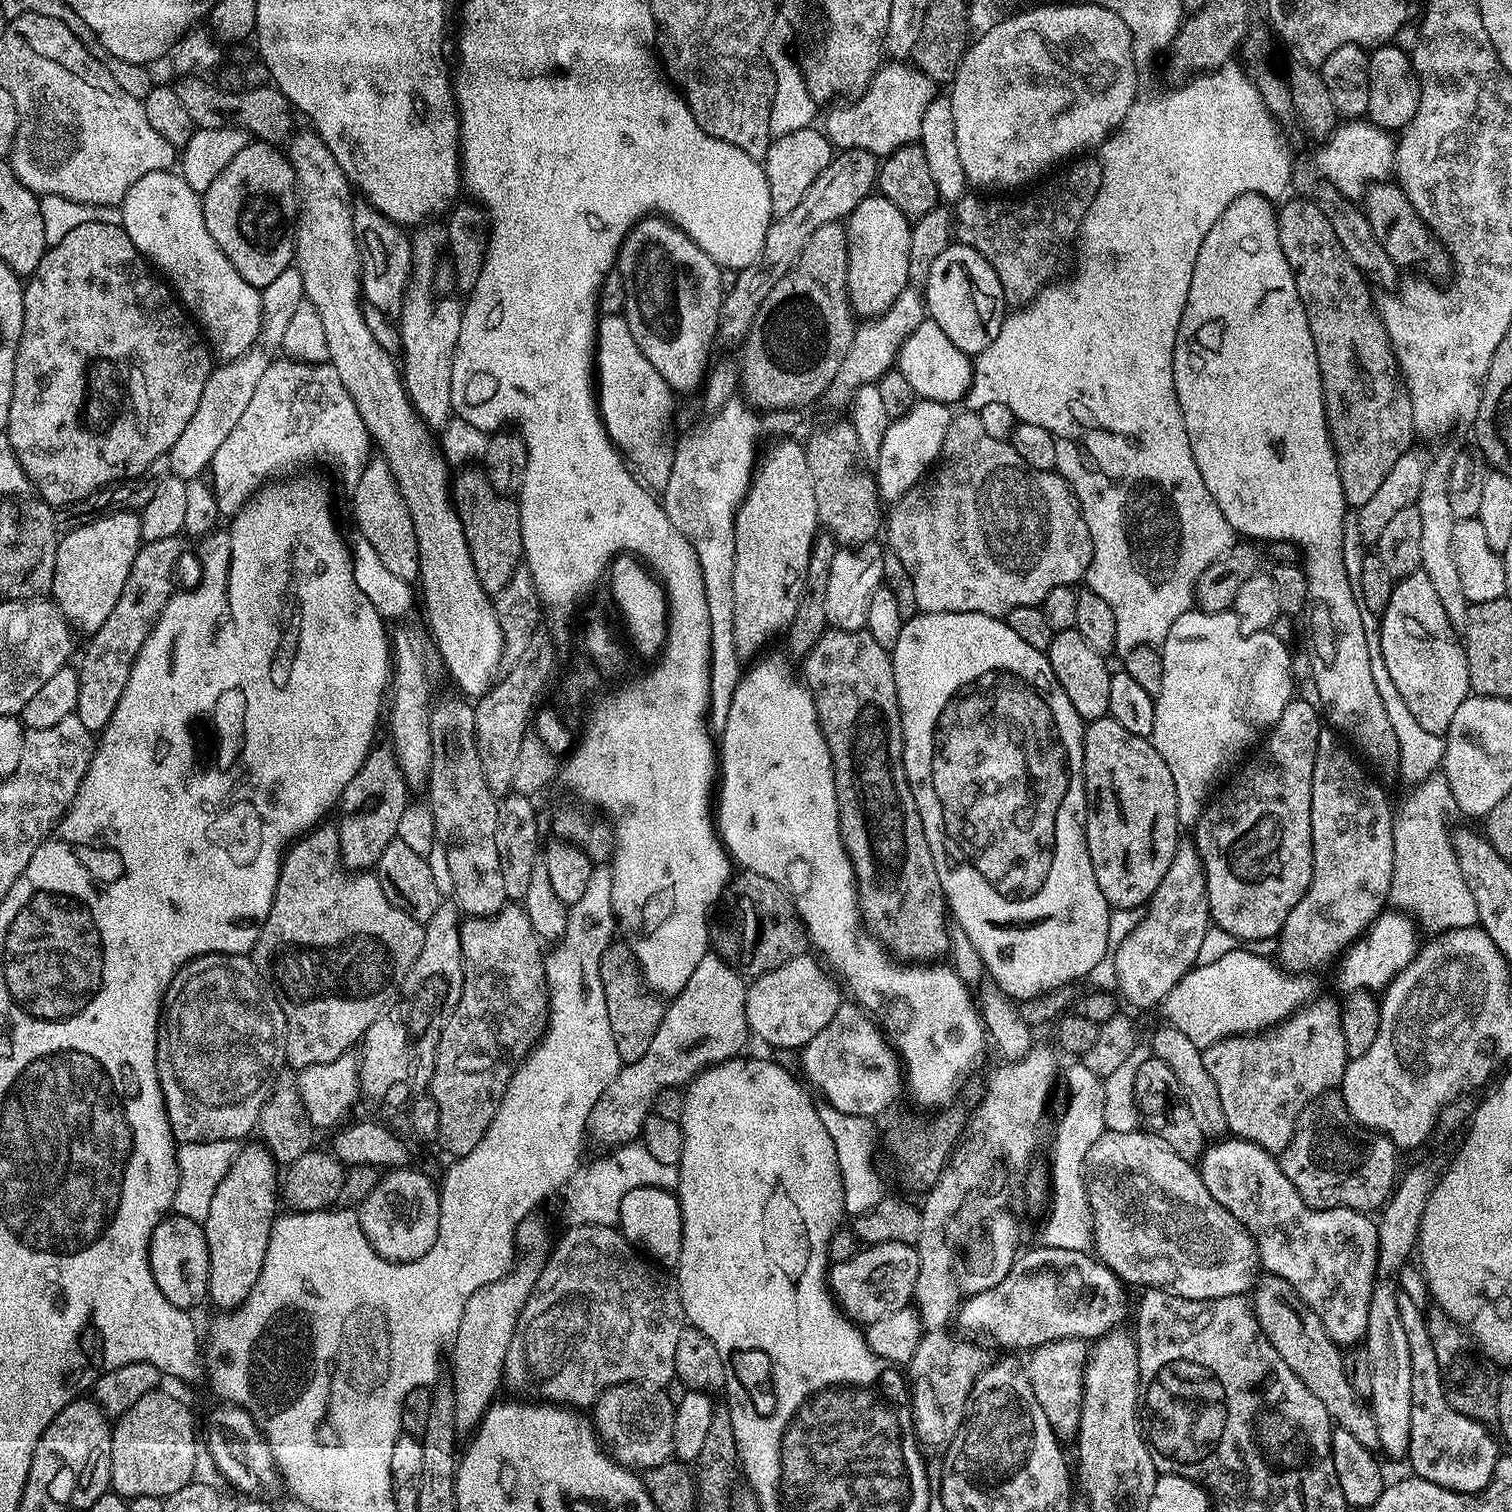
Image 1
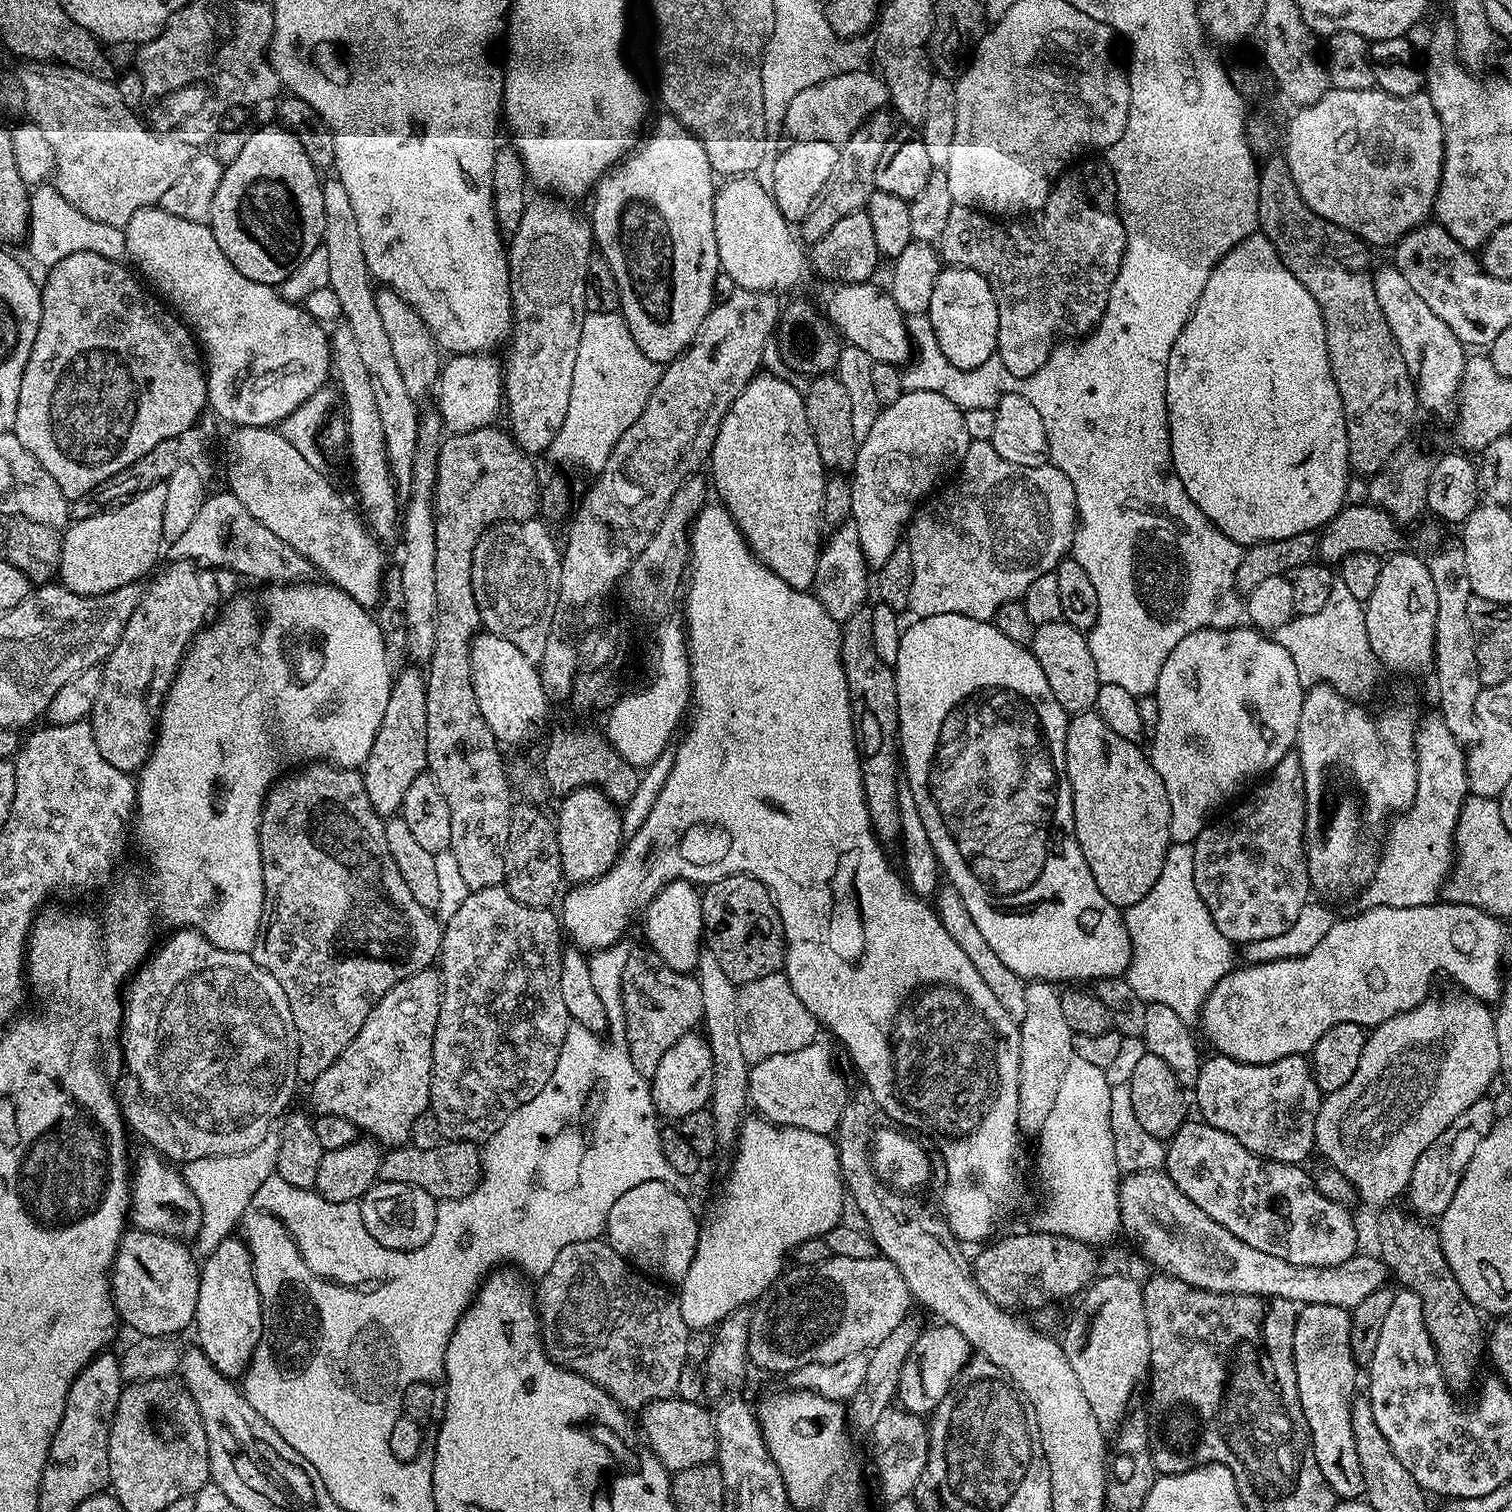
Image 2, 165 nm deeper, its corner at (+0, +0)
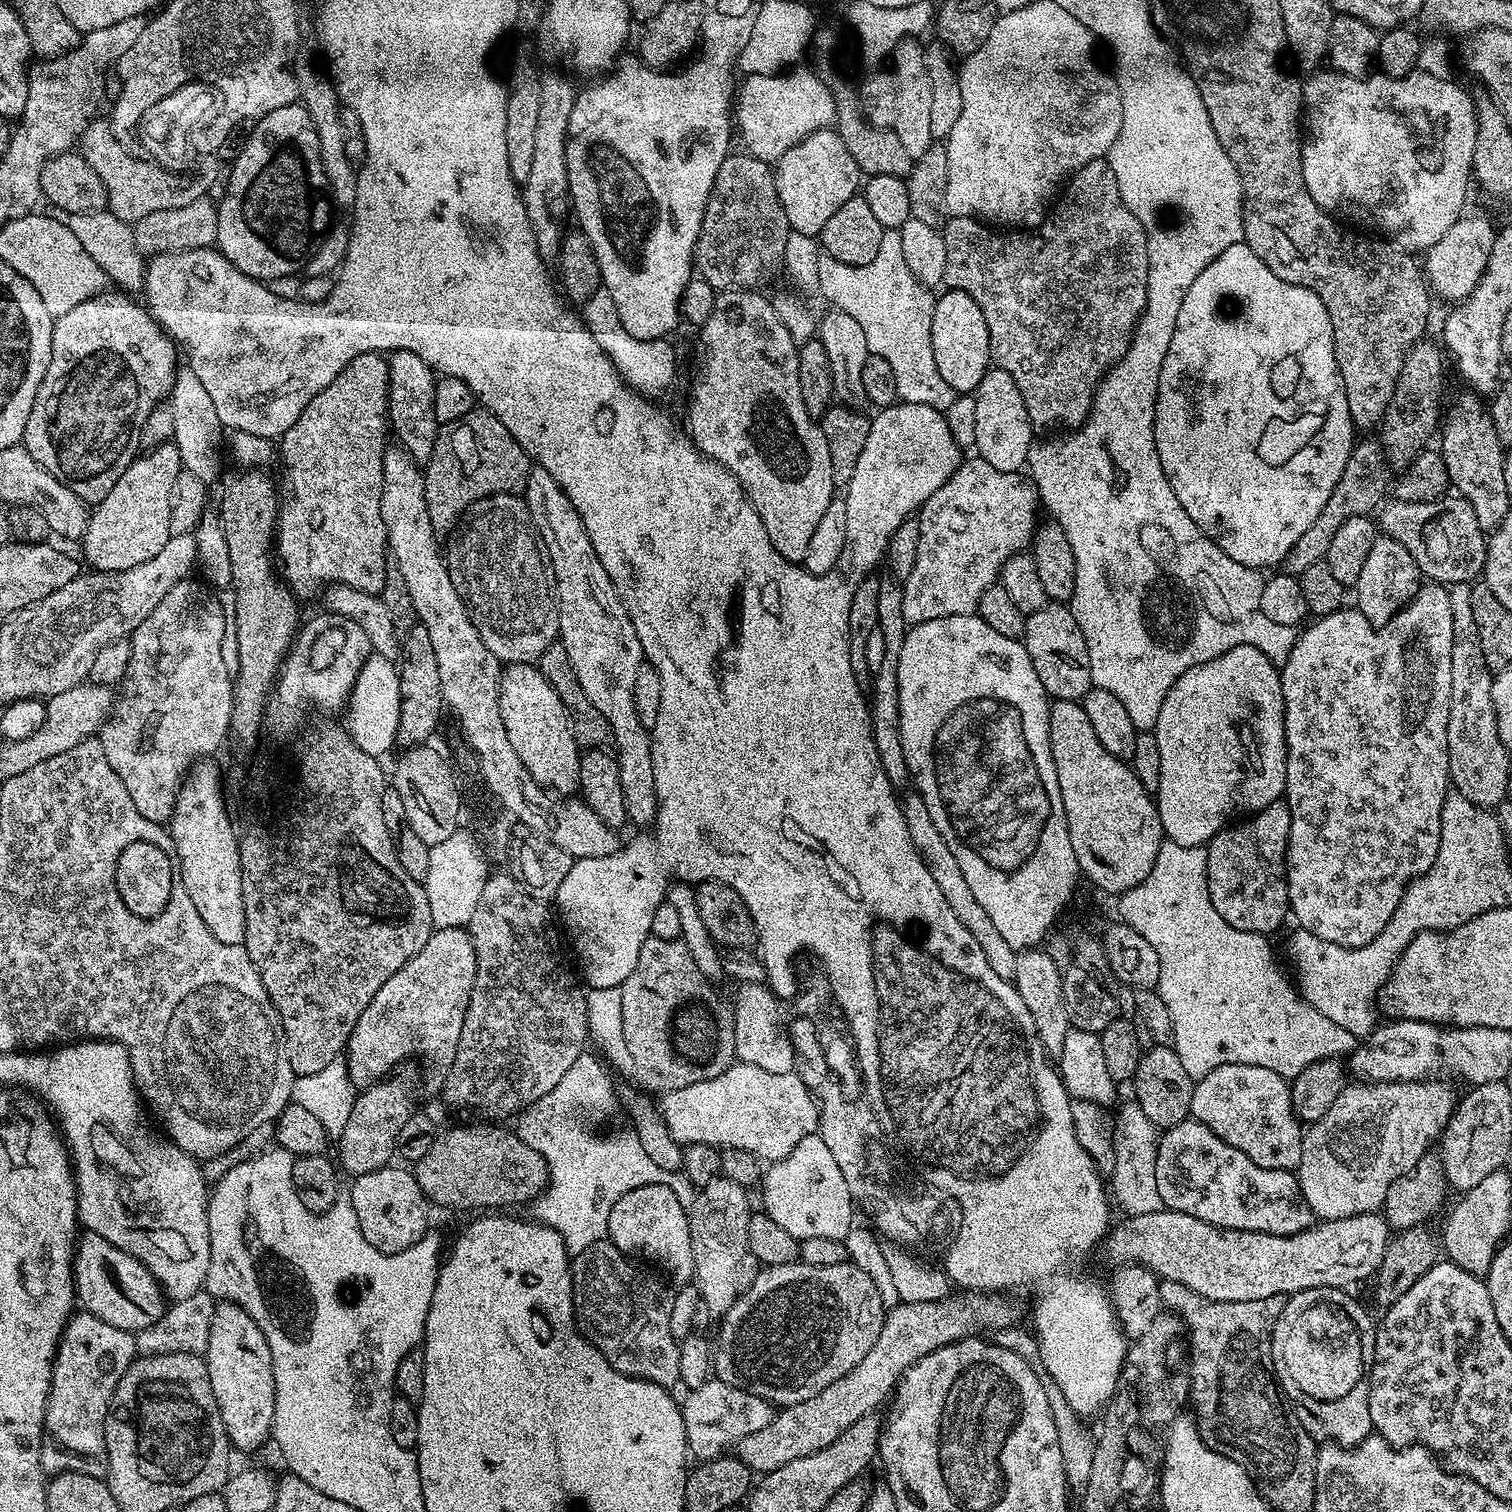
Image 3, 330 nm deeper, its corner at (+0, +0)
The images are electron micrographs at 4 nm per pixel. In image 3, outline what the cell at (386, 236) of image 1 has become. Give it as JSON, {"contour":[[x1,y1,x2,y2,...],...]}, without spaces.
{"contour":[[398,350,387,357,388,361,388,414,387,423,390,425,391,435,396,435,395,443,407,452,408,457,417,465,427,465,432,456,436,436,440,432,440,421,434,414,434,390,438,379,437,373,418,354,410,354,410,350]]}

